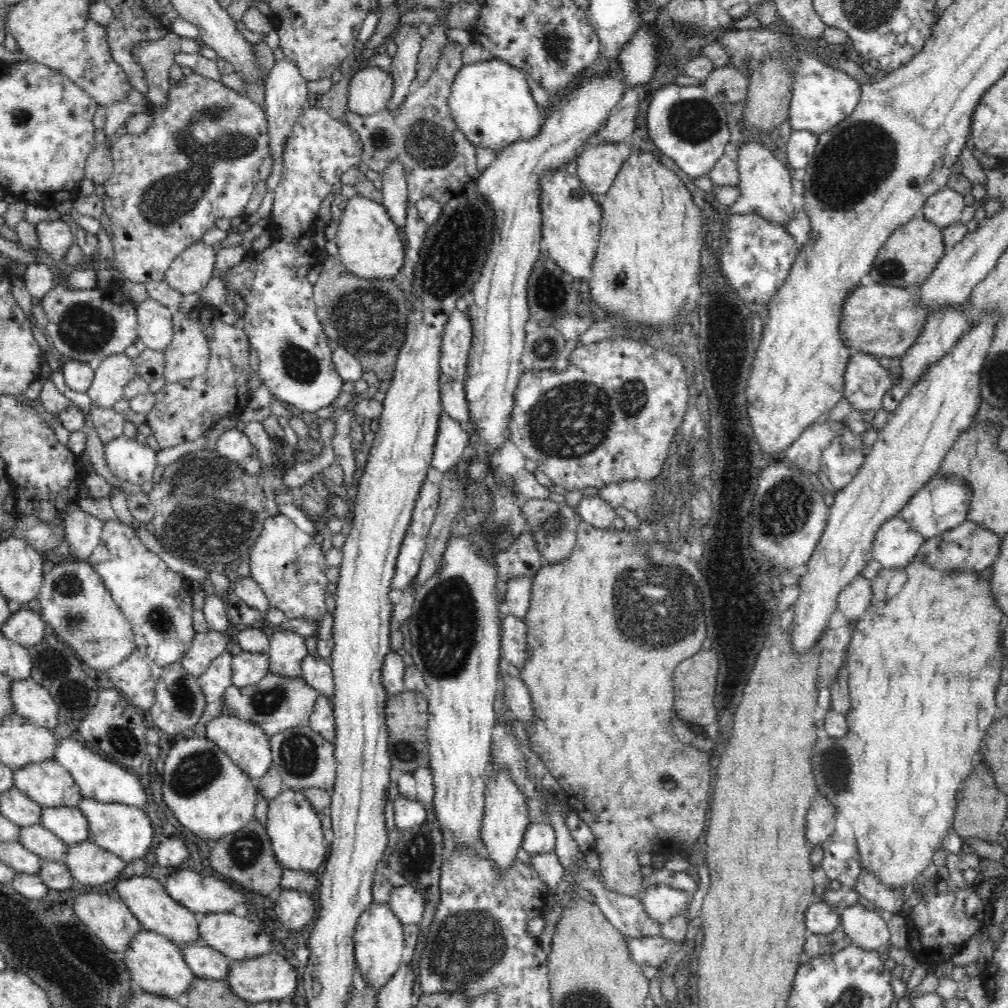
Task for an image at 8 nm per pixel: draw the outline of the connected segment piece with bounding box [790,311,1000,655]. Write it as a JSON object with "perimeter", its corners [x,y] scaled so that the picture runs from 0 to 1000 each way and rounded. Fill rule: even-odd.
{"perimeter":[[[980,309],[920,370],[903,385],[879,422],[870,428],[870,436],[859,447],[851,470],[829,489],[813,538],[806,550],[802,565],[794,571],[788,616],[784,621],[786,644],[790,650],[812,639],[830,604],[834,585],[843,579],[857,562],[866,556],[866,541],[872,524],[893,512],[901,497],[917,480],[930,473],[933,461],[943,442],[965,420],[972,403],[972,367],[984,343],[986,327],[992,317],[990,309]]]}

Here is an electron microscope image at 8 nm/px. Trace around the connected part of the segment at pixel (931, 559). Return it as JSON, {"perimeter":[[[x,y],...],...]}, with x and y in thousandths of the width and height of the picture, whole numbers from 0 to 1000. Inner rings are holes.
{"perimeter":[[[957,517],[948,525],[921,534],[913,542],[909,554],[913,554],[933,566],[974,566],[988,559],[992,553],[995,534],[966,518]]]}

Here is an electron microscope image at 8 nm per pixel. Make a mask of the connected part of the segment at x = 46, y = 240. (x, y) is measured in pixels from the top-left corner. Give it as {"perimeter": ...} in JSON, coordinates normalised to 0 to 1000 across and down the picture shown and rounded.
{"perimeter":[[[66,216],[57,219],[47,217],[38,220],[35,225],[39,246],[45,248],[54,259],[61,261],[74,238],[69,219]]]}

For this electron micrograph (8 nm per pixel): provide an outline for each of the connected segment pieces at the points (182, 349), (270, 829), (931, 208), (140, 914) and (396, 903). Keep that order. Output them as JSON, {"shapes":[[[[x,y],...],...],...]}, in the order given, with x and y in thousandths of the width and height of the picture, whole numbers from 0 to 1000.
{"shapes":[[[[173,310],[171,339],[162,348],[165,379],[177,379],[202,371],[208,355],[208,342],[198,324],[187,311]]],[[[282,782],[277,789],[267,795],[264,825],[274,846],[274,853],[282,862],[312,866],[323,853],[323,829],[319,814],[313,810],[313,805],[308,799],[306,791],[298,785]]],[[[938,186],[920,196],[912,214],[936,227],[952,219],[956,204],[956,193]]],[[[131,869],[126,872],[116,873],[113,875],[113,882],[118,887],[127,901],[143,922],[151,924],[165,931],[168,931],[176,938],[187,938],[190,935],[199,935],[198,924],[196,924],[197,907],[191,906],[188,902],[183,900],[176,893],[171,892],[163,878],[153,871],[139,871],[139,869]]],[[[405,877],[389,881],[385,898],[399,917],[416,917],[421,909],[421,890]]]]}

